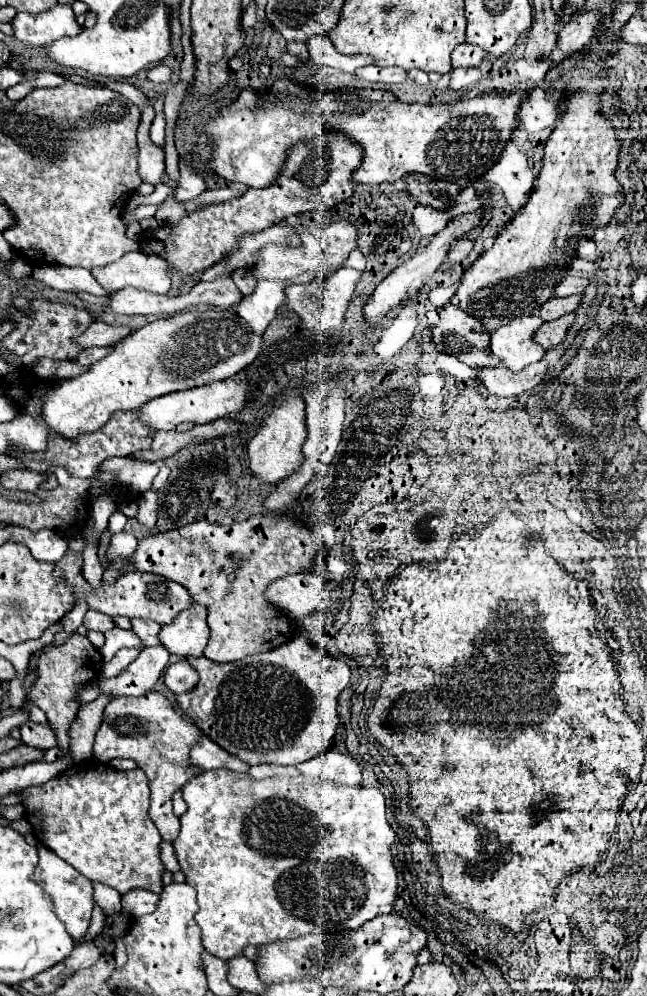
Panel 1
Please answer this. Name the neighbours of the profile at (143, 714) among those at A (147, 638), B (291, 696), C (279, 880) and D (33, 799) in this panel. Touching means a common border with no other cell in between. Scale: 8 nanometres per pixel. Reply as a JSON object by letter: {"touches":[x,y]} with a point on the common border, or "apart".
{"A":"apart","B":{"touches":[193,721]},"C":{"touches":[179,830]},"D":{"touches":[149,802]}}

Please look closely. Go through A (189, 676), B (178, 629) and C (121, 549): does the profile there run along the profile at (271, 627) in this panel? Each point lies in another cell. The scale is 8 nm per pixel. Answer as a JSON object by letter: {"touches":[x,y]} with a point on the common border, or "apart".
{"A":"apart","B":{"touches":[206,622]},"C":{"touches":[135,548]}}

